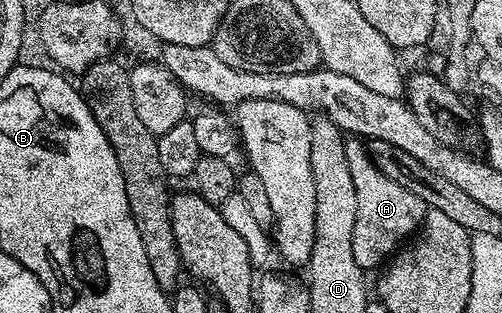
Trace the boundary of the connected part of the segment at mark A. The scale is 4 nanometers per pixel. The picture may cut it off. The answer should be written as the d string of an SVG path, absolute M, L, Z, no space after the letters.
M347 140L346 154L348 167L352 167L352 183L356 183L356 228L352 231L352 255L356 255L356 263L362 270L377 270L407 240L405 237L410 232L413 234L426 220L427 206L414 193L378 169L361 140Z

